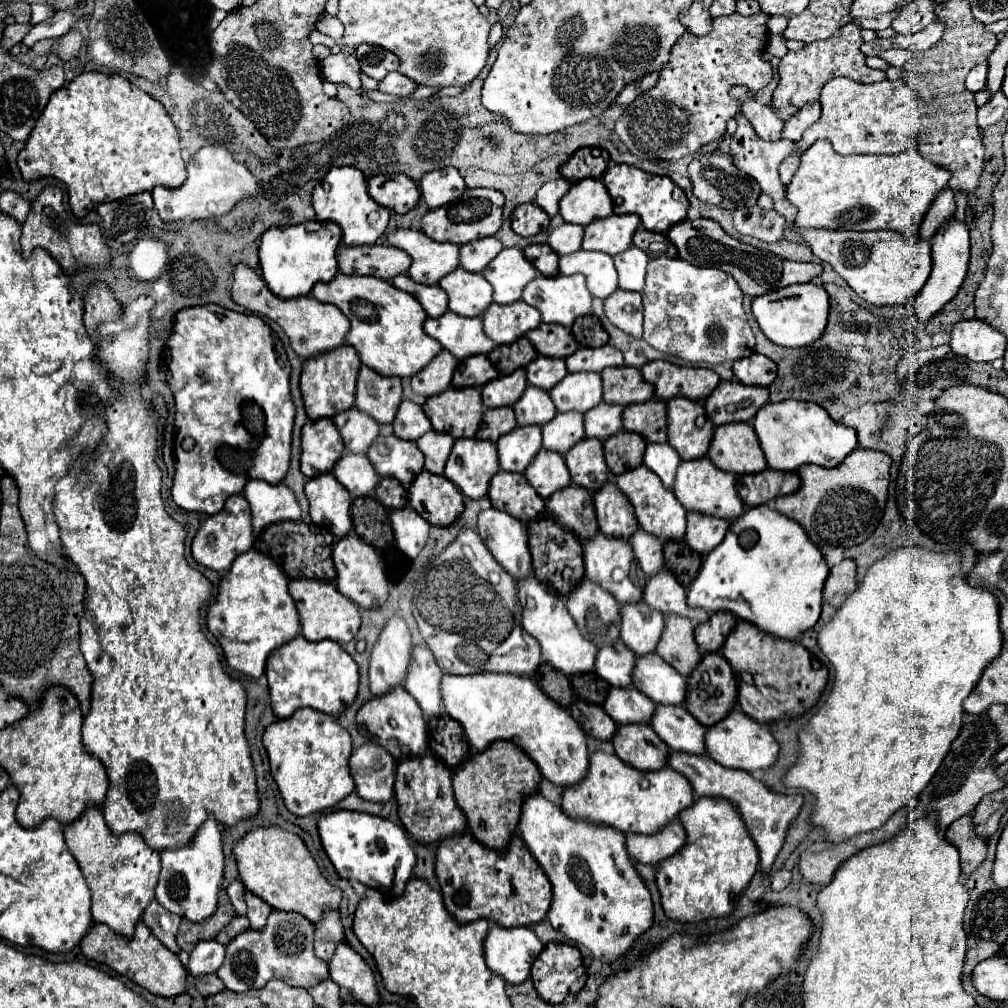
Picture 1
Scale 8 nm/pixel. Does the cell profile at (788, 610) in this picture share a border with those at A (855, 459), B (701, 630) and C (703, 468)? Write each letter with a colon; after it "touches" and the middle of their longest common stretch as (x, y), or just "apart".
A: touches (800, 525)
B: touches (727, 611)
C: touches (740, 514)

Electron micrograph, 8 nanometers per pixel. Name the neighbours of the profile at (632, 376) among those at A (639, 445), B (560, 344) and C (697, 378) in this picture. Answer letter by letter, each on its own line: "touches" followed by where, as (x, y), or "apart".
A: apart
B: apart
C: touches (648, 381)

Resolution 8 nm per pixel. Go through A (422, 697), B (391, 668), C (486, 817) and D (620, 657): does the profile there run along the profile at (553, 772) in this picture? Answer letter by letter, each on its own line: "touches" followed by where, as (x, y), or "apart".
A: touches (440, 694)
B: apart
C: touches (519, 746)
D: apart

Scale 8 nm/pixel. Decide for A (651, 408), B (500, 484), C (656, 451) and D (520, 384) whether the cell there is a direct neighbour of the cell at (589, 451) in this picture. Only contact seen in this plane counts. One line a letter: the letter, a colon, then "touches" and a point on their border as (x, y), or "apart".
A: apart
B: apart
C: apart
D: apart

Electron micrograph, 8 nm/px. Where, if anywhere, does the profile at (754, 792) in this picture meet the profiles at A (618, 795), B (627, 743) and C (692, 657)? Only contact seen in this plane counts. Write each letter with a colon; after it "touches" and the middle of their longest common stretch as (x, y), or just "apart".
A: touches (684, 777)
B: touches (666, 756)
C: apart

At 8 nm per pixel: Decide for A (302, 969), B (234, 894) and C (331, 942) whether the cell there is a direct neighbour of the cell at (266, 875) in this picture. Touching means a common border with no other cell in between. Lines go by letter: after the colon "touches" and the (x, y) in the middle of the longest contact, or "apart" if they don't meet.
A: touches (296, 913)
B: touches (243, 884)
C: touches (325, 914)

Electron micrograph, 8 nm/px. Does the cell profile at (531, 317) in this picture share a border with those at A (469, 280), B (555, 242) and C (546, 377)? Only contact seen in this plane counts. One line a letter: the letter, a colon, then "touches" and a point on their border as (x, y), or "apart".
A: touches (486, 308)
B: apart
C: apart

